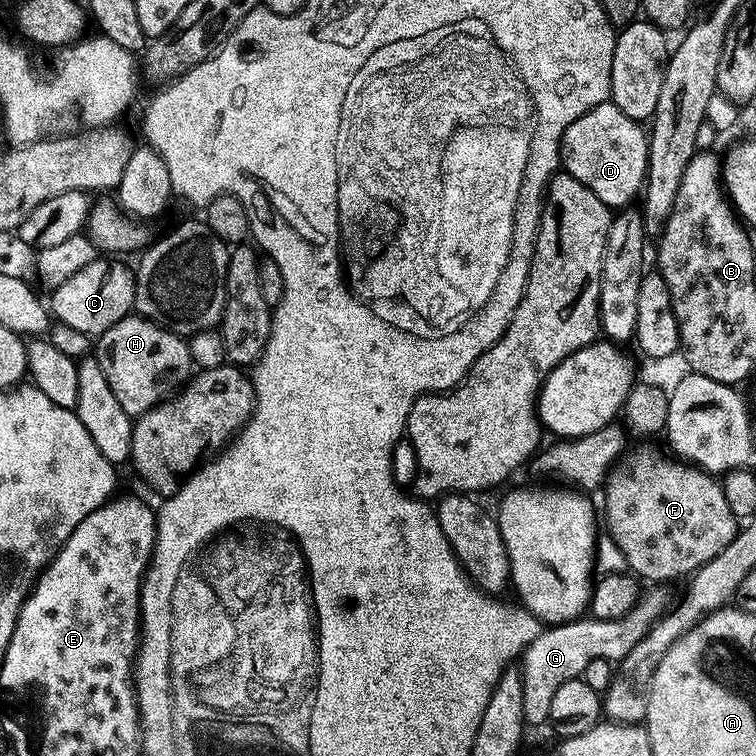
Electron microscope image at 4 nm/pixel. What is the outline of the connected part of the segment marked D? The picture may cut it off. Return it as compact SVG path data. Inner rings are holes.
M605 102L594 106L582 118L570 122L560 139L560 163L569 176L578 178L610 210L629 207L632 195L641 191L648 170L649 133L644 132L637 121L632 120L618 106Z

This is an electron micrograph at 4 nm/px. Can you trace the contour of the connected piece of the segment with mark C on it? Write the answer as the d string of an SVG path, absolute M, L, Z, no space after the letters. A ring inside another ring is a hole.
M97 258L53 289L50 310L59 323L91 336L99 336L131 313L136 300L135 271L120 262L106 260L109 259Z

